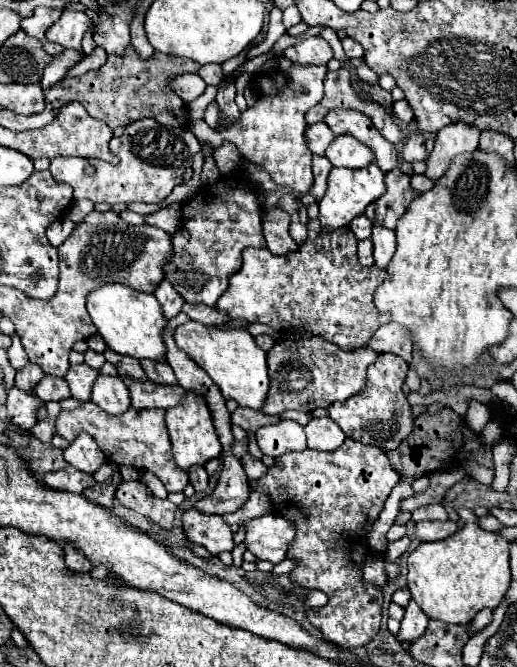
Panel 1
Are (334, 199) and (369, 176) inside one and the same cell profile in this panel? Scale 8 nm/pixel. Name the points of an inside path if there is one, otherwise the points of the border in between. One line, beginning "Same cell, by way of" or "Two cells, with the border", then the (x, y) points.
Same cell, by way of (362, 195)

